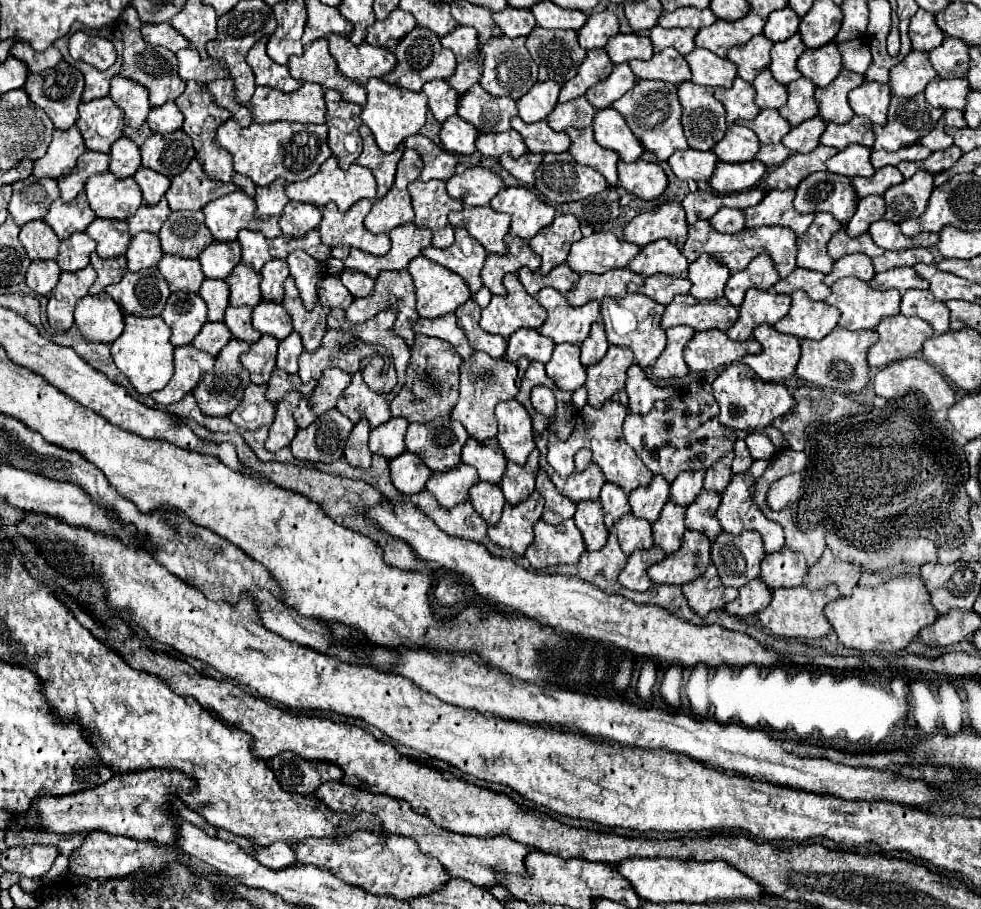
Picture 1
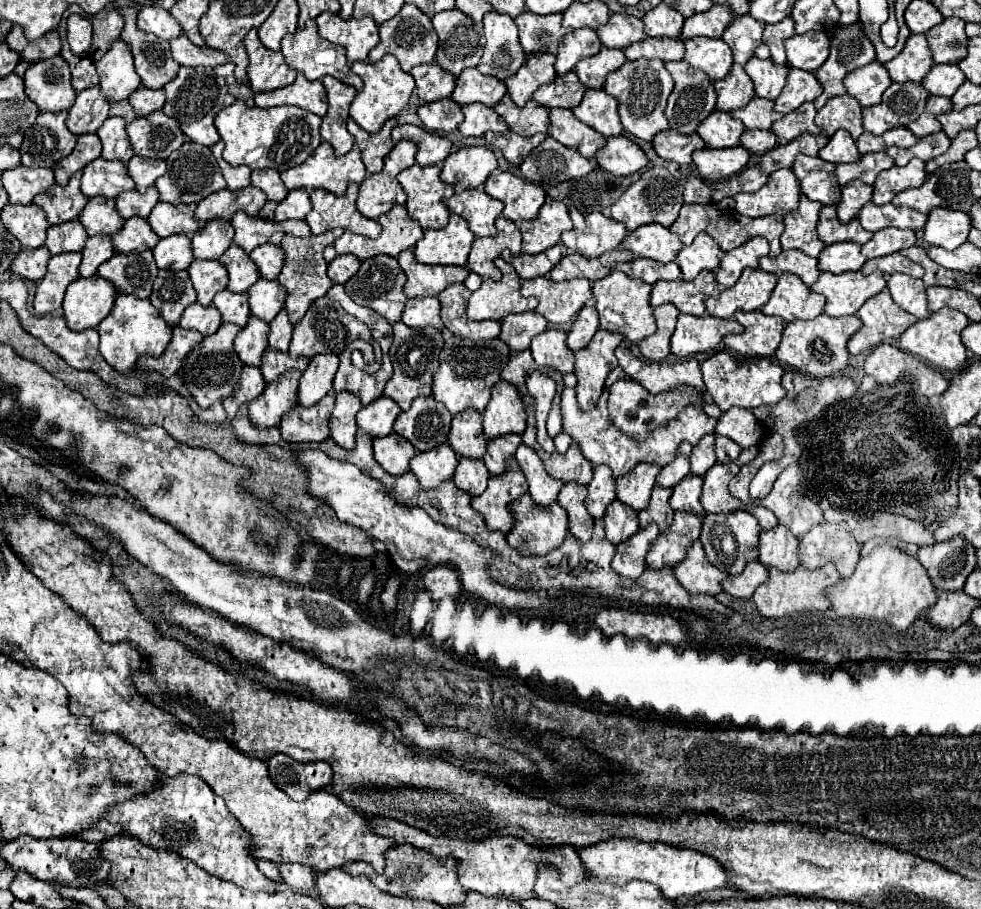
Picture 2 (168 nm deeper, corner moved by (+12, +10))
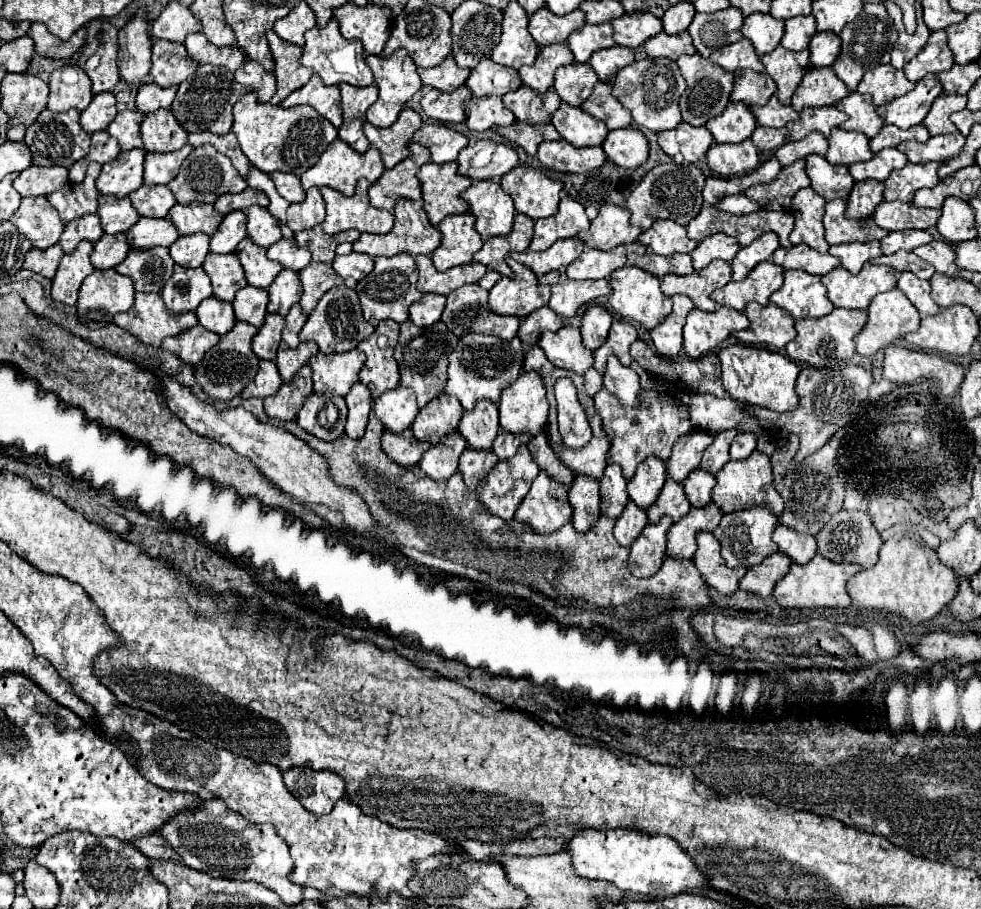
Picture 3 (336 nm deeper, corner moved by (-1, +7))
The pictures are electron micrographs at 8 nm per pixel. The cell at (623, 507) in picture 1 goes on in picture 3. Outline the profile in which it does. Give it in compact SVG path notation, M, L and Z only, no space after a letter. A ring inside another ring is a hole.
M608 465L602 479L600 479L600 509L606 517L618 519L620 513L624 511L628 503L628 493L626 493L626 479L622 475L622 469L618 465Z

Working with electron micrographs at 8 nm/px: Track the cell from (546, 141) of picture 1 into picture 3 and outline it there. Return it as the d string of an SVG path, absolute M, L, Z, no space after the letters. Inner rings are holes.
M520 87L514 93L508 93L506 97L502 97L502 101L504 101L504 107L510 109L518 121L528 123L528 125L550 123L552 113L562 103L560 97L554 93L554 89L550 89L544 95L538 95L526 87Z

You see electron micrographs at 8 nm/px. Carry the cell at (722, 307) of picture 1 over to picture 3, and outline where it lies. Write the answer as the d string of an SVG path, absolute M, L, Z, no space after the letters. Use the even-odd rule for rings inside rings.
M714 261L702 270L686 277L666 275L662 279L662 293L666 297L686 295L702 311L714 311L716 303L710 299L712 291L720 289L732 280L731 266L724 261Z

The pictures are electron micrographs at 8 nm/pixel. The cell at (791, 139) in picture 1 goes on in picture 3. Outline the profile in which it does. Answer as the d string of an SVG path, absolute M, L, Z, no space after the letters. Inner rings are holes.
M834 105L830 107L808 107L800 113L800 119L796 123L786 125L786 131L792 141L800 141L812 131L818 131L826 137L830 137L830 131L836 129L840 123L846 121L846 113L838 111Z

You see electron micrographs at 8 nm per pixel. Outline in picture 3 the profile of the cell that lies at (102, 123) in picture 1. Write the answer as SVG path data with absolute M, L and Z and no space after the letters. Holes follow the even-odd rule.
M100 93L92 97L92 103L80 113L80 123L86 133L108 129L116 117L116 97L112 93Z

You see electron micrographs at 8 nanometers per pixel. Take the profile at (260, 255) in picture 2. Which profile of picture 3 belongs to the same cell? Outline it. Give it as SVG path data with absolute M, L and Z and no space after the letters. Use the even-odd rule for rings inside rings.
M282 239L276 245L268 249L268 257L272 261L278 261L284 269L300 271L310 263L310 251L304 247L298 247L294 239Z

